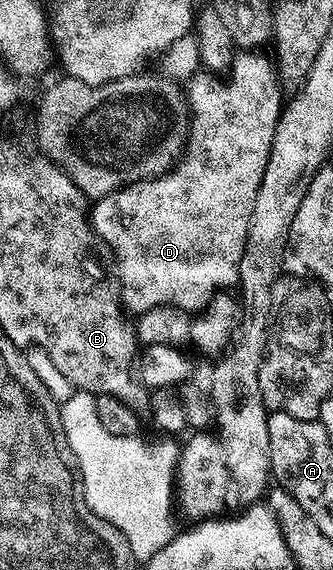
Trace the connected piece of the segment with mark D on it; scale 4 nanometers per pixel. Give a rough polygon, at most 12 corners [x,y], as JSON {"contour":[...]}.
{"contour":[[275,66],[189,79],[174,169],[93,202],[122,304],[238,284],[284,106]]}

